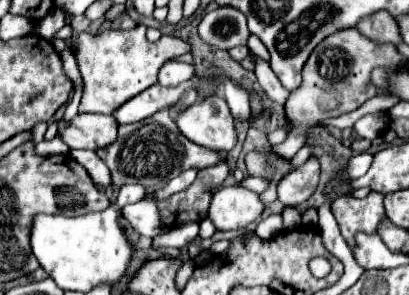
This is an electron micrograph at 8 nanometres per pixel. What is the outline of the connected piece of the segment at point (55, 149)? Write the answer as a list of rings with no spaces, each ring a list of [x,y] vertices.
[[[52,139],[52,141],[40,141],[34,147],[34,151],[36,151],[36,155],[48,157],[48,155],[66,155],[70,149],[64,143],[60,143],[60,139]]]

